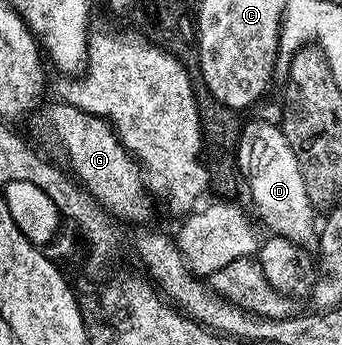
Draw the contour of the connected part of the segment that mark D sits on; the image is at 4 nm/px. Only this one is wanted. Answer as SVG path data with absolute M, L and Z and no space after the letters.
M255 120L247 123L239 138L235 160L238 169L249 178L249 190L257 212L276 237L293 240L308 247L317 238L317 218L313 212L312 195L305 189L297 156L293 153L280 125Z

